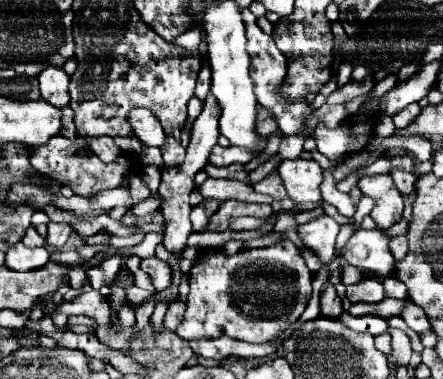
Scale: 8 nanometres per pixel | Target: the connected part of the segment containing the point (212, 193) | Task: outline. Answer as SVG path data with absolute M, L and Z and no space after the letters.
M207 178L207 182L199 186L199 190L205 198L217 198L217 200L245 200L245 202L265 202L265 204L273 202L271 196L255 192L253 186L239 180Z

